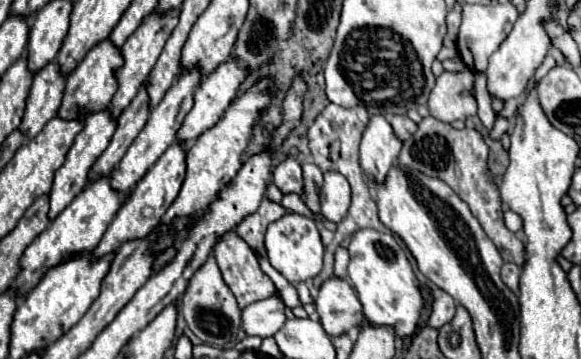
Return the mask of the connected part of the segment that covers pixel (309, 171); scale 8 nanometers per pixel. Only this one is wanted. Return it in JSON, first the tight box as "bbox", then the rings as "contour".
{"bbox":[302,164,322,212],"contour":[[[302,164],[302,172],[304,172],[304,188],[306,188],[306,198],[302,198],[306,202],[306,206],[312,212],[320,212],[320,186],[322,186],[322,170],[314,164]]]}

